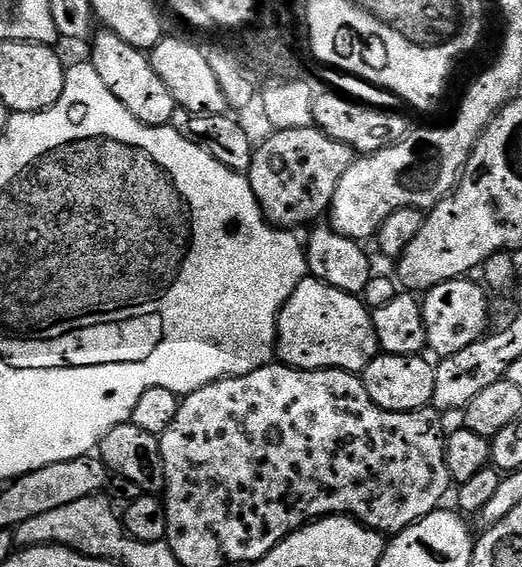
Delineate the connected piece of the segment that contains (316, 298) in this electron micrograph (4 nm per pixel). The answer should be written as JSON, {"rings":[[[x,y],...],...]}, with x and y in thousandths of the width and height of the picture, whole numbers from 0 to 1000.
{"rings":[[[584,489],[536,547],[536,566],[529,575],[529,626],[534,638],[548,647],[569,647],[575,654],[642,651],[695,658],[701,644],[709,644],[709,637],[726,624],[728,603],[716,580],[713,549],[695,526],[663,517],[655,510],[640,510],[613,492]]]}

